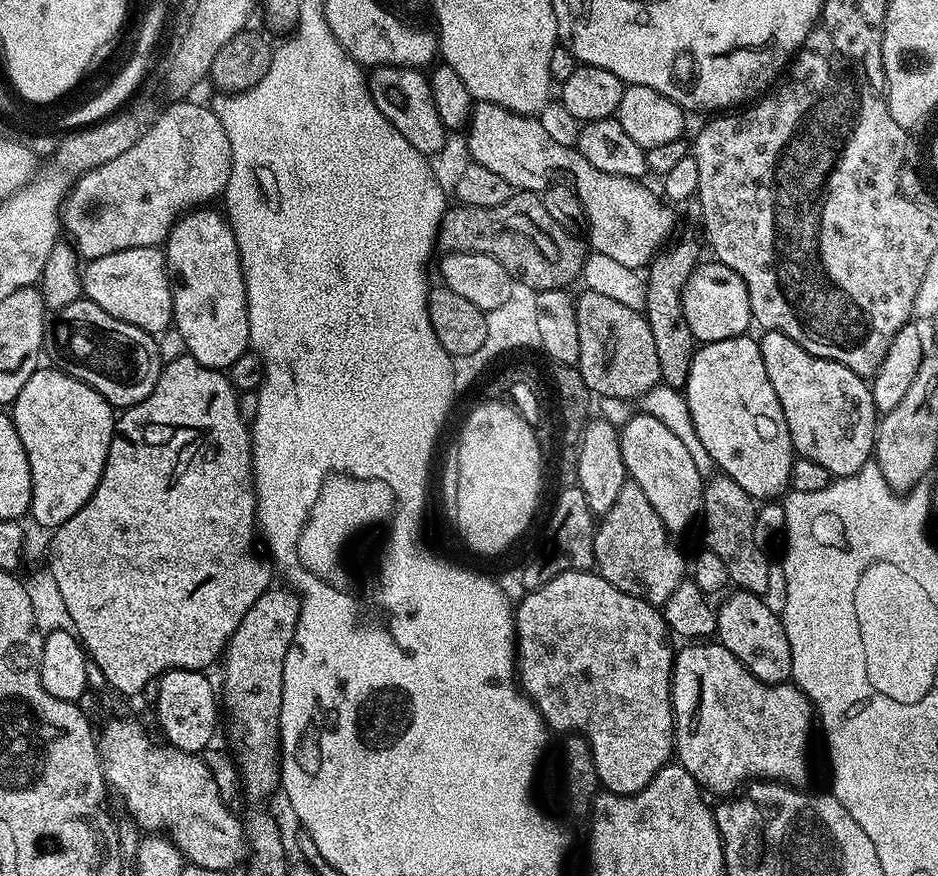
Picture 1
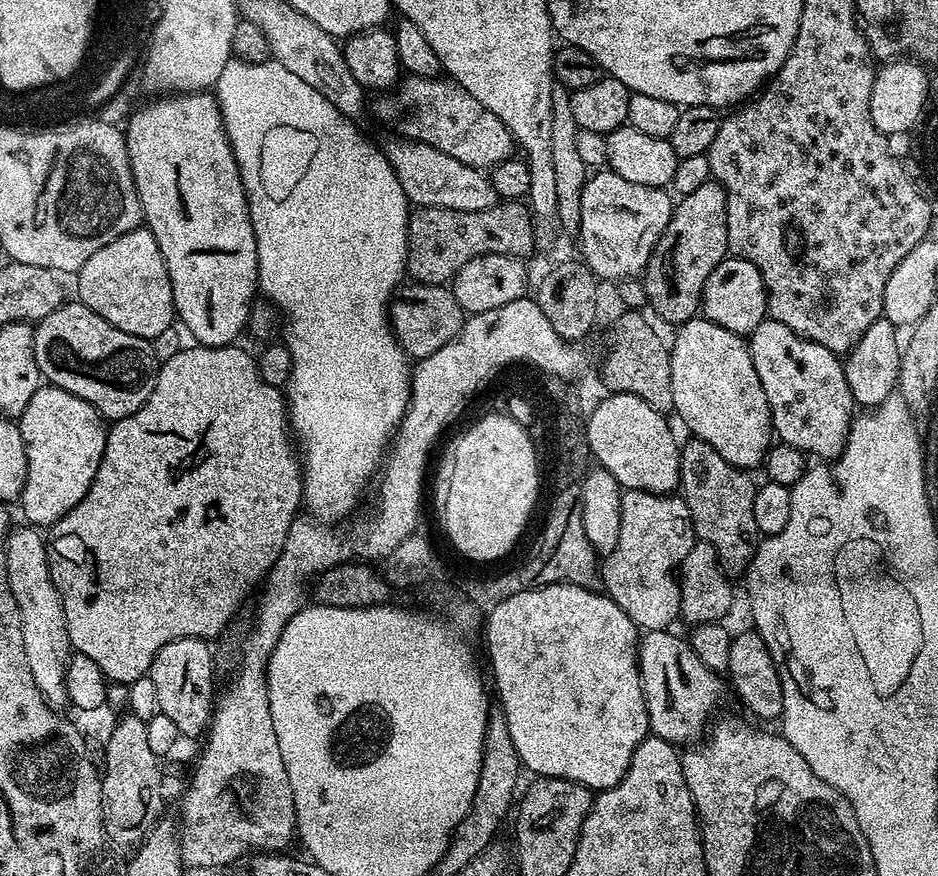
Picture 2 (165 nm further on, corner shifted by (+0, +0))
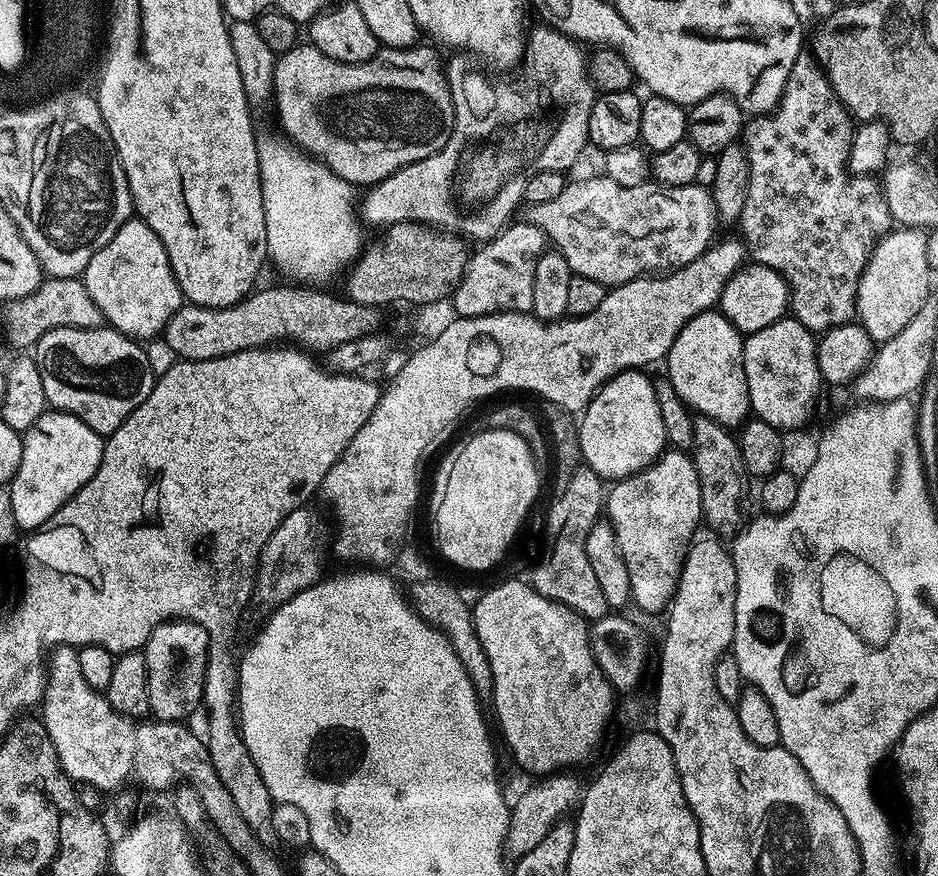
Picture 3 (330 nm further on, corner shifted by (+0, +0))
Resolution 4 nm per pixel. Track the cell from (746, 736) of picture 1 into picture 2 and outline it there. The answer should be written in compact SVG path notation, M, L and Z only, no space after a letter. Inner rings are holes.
M672 630L645 631L639 637L640 681L648 707L648 727L651 735L668 740L677 746L688 746L705 735L706 729L713 719L712 711L724 700L726 680L721 673L712 672L710 666L706 666L702 662L702 658L698 658L698 654L694 654L694 650L688 645L688 641L683 635L675 636L674 633L675 631Z

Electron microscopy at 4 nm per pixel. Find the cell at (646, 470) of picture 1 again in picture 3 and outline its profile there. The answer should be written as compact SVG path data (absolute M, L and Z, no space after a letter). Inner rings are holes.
M640 370L619 372L593 396L578 420L583 463L605 481L624 480L648 468L666 451L668 439L658 410L656 385Z

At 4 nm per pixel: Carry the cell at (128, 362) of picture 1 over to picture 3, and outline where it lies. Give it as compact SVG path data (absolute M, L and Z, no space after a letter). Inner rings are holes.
M101 326L99 328L51 328L49 332L42 334L42 338L34 346L34 359L38 366L38 374L42 374L42 390L46 390L49 405L57 412L68 412L74 418L86 422L86 426L90 426L90 430L94 430L102 438L107 438L114 430L118 430L118 426L122 426L122 422L126 422L126 418L130 418L132 411L138 406L142 406L142 402L146 402L150 390L156 384L156 375L150 370L150 362L144 353L144 344L137 342L131 336L125 336L124 333L116 331L111 326Z

